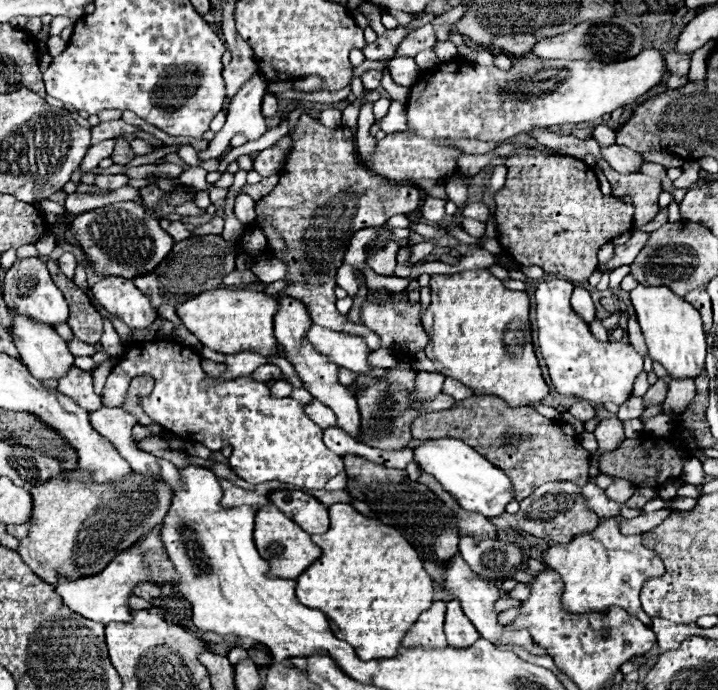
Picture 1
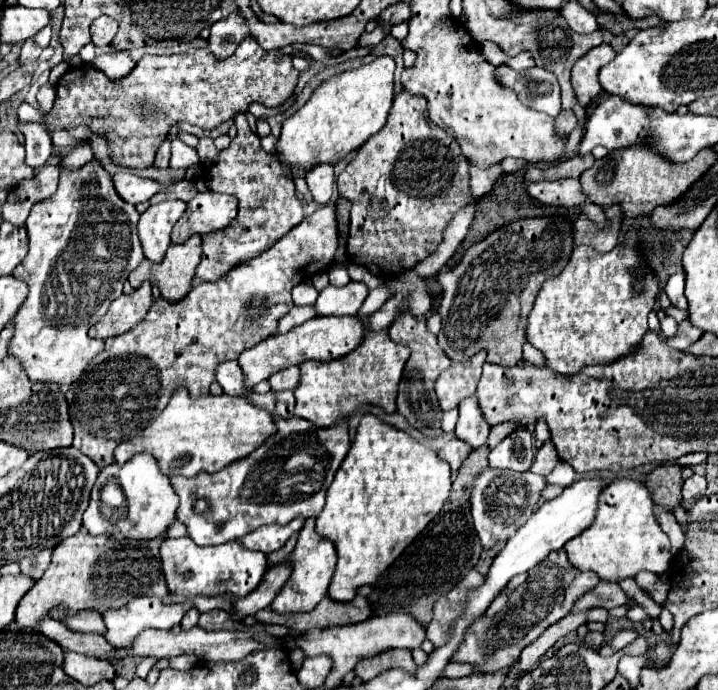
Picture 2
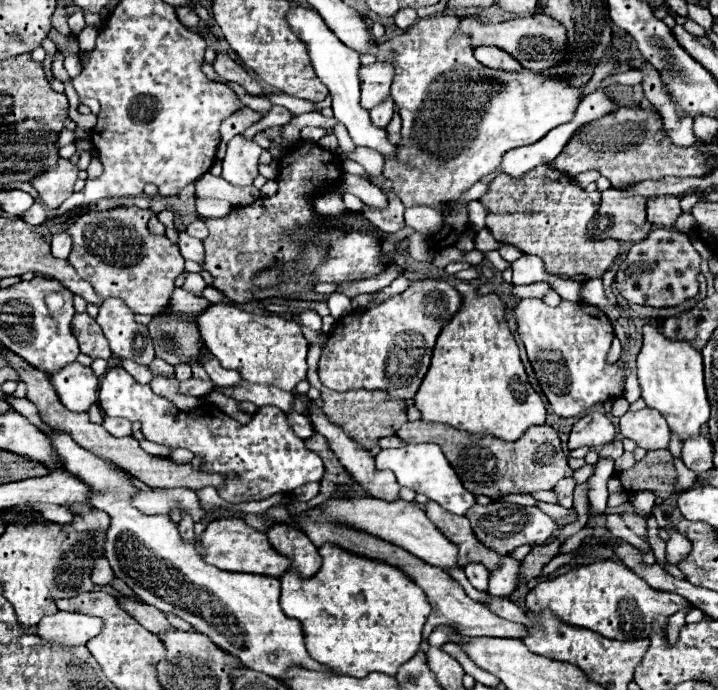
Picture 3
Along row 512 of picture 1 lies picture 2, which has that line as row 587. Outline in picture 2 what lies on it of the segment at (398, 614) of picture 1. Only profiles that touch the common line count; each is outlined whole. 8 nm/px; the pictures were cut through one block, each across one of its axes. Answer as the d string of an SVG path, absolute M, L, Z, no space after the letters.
M366 414L358 426L352 448L326 492L326 506L316 518L318 536L330 540L338 554L336 572L328 588L330 598L336 602L350 602L360 586L374 584L442 510L450 494L450 484L450 466L446 466L434 450L428 450L406 432L380 422L376 416Z

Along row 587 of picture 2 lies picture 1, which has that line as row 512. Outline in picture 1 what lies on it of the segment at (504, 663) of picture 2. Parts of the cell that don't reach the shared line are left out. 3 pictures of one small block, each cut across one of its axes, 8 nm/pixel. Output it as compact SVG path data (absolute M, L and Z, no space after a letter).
M550 482L536 488L526 500L520 502L518 514L504 514L490 520L496 528L520 528L532 536L552 540L552 542L570 542L574 536L582 532L590 532L598 524L598 516L586 506L586 498L582 496L582 488L570 482Z

